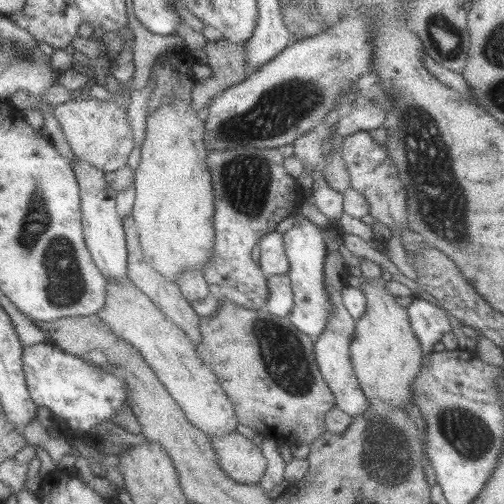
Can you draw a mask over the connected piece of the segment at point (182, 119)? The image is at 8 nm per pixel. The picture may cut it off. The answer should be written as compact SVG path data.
M178 95L162 99L162 104L147 114L146 138L141 146L142 158L135 170L136 195L131 214L137 226L144 259L154 270L174 282L186 269L202 273L203 266L212 260L215 196L207 165L208 151L204 144L204 134L204 121L193 109L192 102L183 101Z

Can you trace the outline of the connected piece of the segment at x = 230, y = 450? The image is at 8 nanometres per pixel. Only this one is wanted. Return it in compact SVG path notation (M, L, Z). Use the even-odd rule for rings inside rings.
M237 430L223 437L210 437L220 468L234 482L257 484L264 476L267 460L260 446Z

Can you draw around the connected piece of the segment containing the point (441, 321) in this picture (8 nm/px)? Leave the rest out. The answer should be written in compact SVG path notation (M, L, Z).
M415 297L407 308L412 330L420 341L423 354L433 351L436 342L452 330L446 312L423 298Z

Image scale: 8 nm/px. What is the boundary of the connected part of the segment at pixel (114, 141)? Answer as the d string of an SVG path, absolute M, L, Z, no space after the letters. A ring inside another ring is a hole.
M72 98L54 107L54 117L62 126L72 153L78 160L86 160L105 173L114 172L127 165L135 142L126 120L126 110L120 108L114 100L94 98Z

